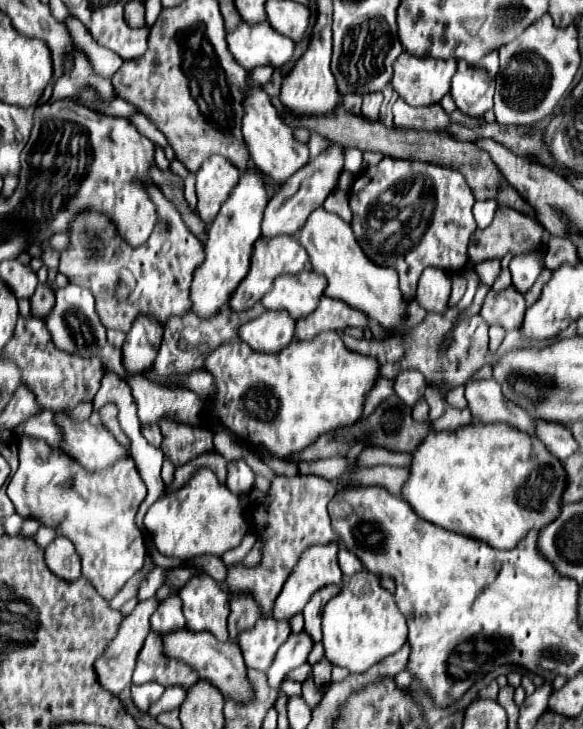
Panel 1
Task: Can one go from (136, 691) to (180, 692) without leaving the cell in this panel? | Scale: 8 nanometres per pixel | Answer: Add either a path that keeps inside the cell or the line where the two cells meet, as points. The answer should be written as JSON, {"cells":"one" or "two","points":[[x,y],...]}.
{"cells":"two","points":[[147,713],[149,706],[153,704],[153,702],[156,702],[157,700],[159,700],[159,698],[161,698],[163,692],[165,691],[165,688]]}

